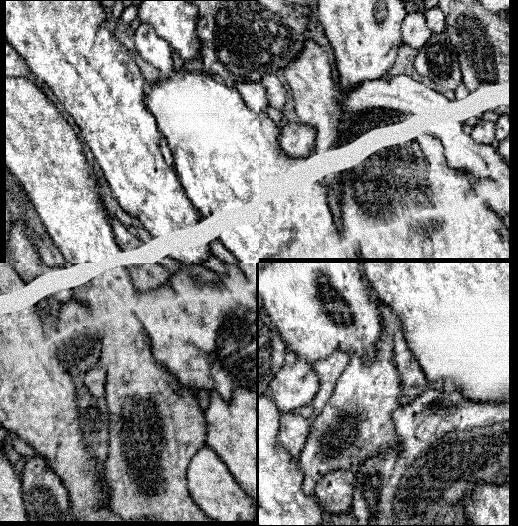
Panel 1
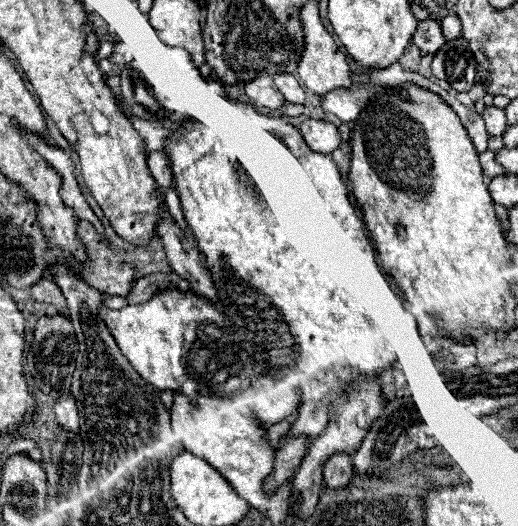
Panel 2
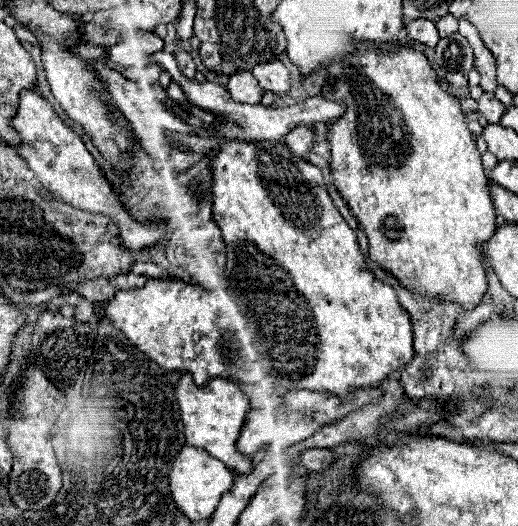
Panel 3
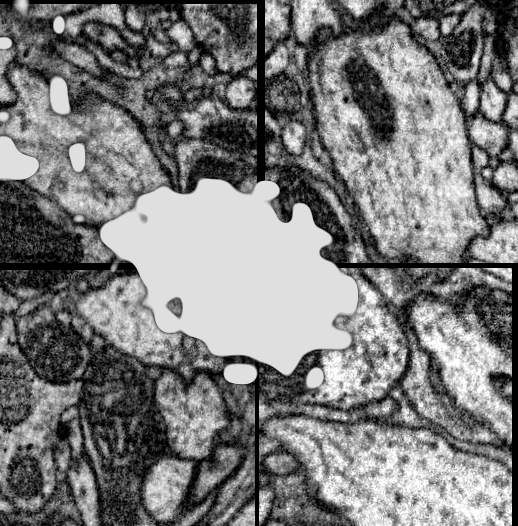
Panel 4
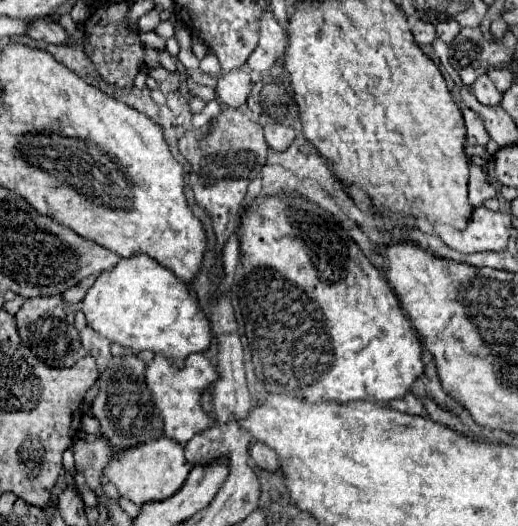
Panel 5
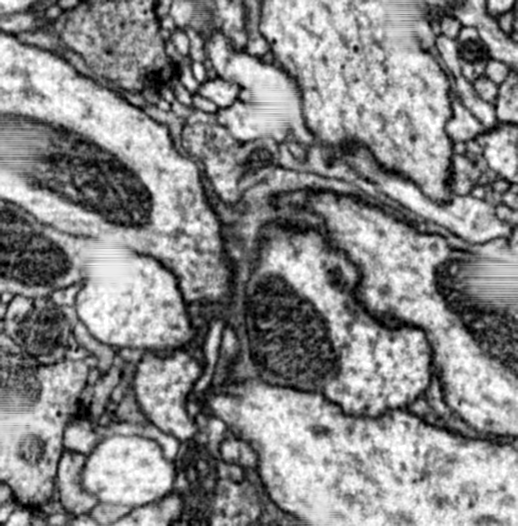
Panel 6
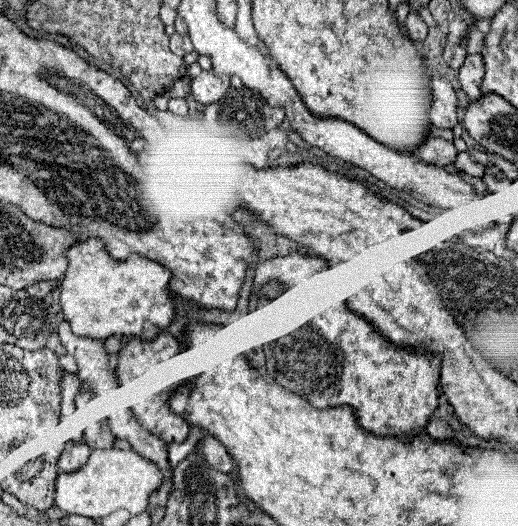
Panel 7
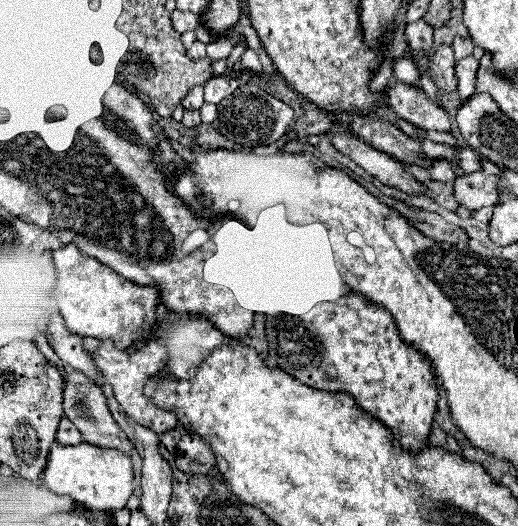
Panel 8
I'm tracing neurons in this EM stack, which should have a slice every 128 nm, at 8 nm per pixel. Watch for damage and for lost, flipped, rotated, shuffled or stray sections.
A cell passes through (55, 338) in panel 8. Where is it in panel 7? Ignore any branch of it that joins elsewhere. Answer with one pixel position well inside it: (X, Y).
(91, 356)

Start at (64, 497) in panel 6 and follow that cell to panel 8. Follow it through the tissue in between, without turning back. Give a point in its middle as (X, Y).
(68, 434)

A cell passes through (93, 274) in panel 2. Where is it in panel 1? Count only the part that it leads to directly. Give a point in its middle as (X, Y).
(146, 274)

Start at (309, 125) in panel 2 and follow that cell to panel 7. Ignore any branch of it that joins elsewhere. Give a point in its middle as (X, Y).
(243, 116)

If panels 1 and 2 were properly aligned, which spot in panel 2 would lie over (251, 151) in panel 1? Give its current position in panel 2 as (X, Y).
(241, 173)

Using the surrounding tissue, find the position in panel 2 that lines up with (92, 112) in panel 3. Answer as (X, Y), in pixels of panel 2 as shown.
(77, 119)

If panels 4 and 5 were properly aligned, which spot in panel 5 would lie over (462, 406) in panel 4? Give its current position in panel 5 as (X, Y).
(474, 399)

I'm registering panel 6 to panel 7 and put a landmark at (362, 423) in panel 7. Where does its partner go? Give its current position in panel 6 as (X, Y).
(356, 410)

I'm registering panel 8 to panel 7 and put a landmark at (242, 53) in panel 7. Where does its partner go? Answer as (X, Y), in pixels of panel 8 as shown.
(246, 55)

